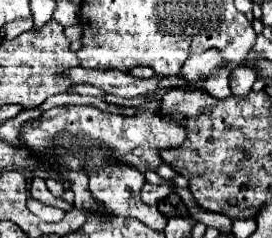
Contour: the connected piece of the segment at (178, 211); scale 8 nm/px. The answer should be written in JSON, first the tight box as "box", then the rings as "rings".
{"box":[159,193,189,217],"rings":[[[171,193],[165,201],[159,203],[159,211],[165,217],[189,217],[189,209],[177,193]]]}

